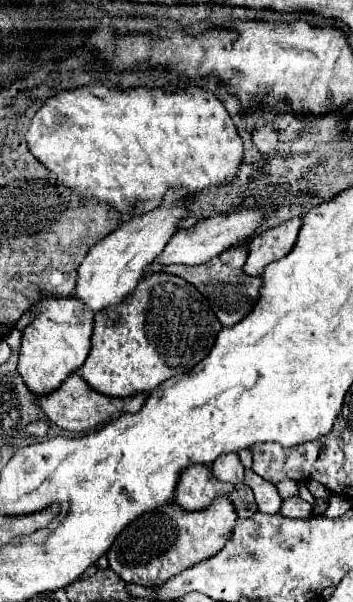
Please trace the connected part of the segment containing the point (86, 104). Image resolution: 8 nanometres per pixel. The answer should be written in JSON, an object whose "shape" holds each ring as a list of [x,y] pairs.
{"shape":[[[88,85],[88,87],[80,87],[80,89],[72,89],[72,91],[64,91],[56,97],[50,97],[40,109],[38,113],[34,115],[32,119],[32,125],[26,133],[26,141],[28,141],[28,147],[30,151],[34,153],[34,157],[50,171],[56,175],[56,183],[62,185],[62,187],[68,187],[76,193],[80,193],[82,197],[86,199],[98,199],[100,203],[106,203],[110,205],[112,209],[116,209],[122,217],[134,217],[134,215],[142,215],[142,213],[148,213],[156,207],[160,207],[164,203],[164,195],[166,191],[170,189],[184,189],[188,193],[188,197],[200,193],[200,191],[208,191],[208,189],[218,189],[218,187],[224,187],[228,185],[240,171],[240,165],[242,165],[242,153],[244,153],[244,147],[242,147],[242,139],[228,115],[228,111],[224,109],[222,101],[212,93],[212,91],[206,91],[206,89],[200,89],[200,87],[190,87],[190,89],[184,89],[184,91],[174,91],[174,93],[168,93],[168,91],[162,91],[162,89],[144,89],[144,87],[138,87],[138,89],[130,89],[130,91],[116,91],[116,89],[106,89],[104,85]]]}

